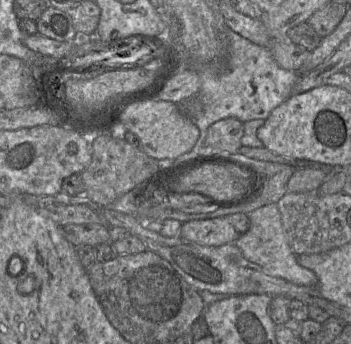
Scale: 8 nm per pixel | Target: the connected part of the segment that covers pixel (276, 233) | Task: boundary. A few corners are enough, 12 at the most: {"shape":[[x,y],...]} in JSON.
{"shape":[[277,204],[247,215],[249,229],[234,242],[266,274],[316,286],[298,264]]}

